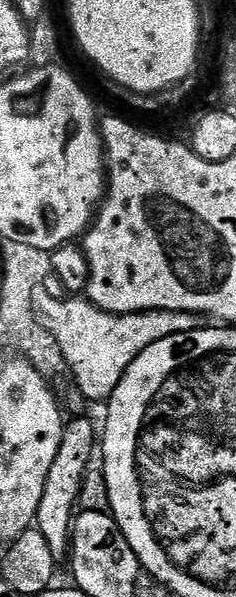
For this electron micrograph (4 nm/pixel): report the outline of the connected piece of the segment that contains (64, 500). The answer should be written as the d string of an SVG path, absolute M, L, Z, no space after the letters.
M75 417L64 426L61 449L57 449L57 457L49 468L49 477L45 477L45 493L41 493L41 505L37 505L34 526L41 533L41 537L45 537L49 550L53 553L56 564L59 565L68 562L81 481L85 477L85 469L89 461L97 454L97 427L94 427L89 420L90 418L87 417Z

